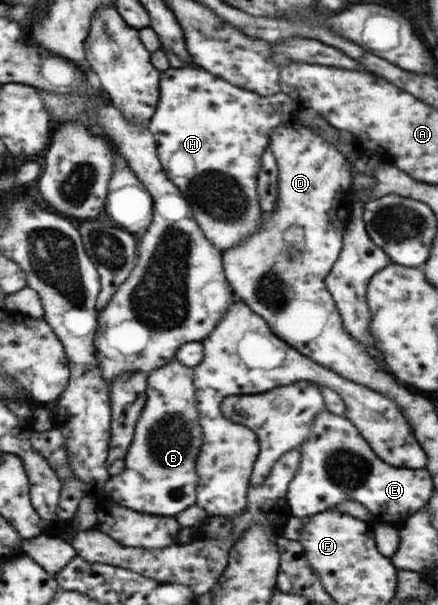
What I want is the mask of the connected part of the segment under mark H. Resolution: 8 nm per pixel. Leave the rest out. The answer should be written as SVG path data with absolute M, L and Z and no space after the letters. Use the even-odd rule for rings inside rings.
M183 65L180 68L169 67L167 70L162 71L159 80L159 91L159 103L157 104L157 108L155 108L155 113L151 116L151 121L148 123L149 130L151 130L151 133L155 136L157 156L159 156L159 160L161 160L161 164L163 164L163 170L167 172L167 176L169 176L171 182L179 188L183 197L187 199L187 203L191 204L195 222L203 231L206 239L209 239L215 247L224 252L234 247L237 243L240 243L245 237L258 231L262 223L262 217L265 216L265 212L259 207L258 193L258 175L261 169L261 155L265 152L265 148L269 146L270 130L279 125L289 123L298 113L300 109L299 103L283 92L265 97L255 92L247 91L205 71L203 68L193 65Z

